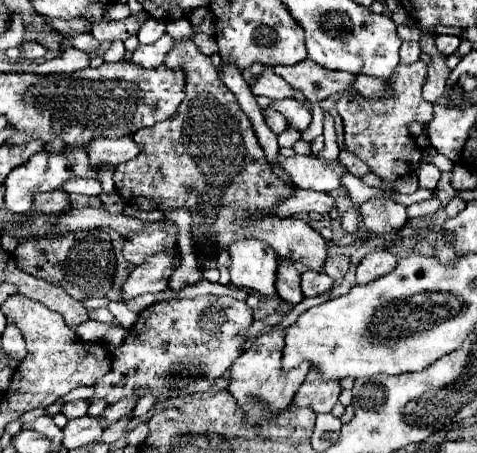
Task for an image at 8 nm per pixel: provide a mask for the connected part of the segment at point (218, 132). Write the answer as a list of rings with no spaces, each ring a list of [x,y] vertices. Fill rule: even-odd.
[[[174,40],[174,46],[172,46],[172,50],[170,50],[168,56],[166,56],[166,66],[172,68],[172,70],[182,70],[182,72],[184,72],[184,76],[186,76],[186,86],[184,86],[186,96],[184,96],[184,100],[180,102],[178,112],[176,112],[174,118],[168,118],[168,120],[164,120],[164,122],[158,122],[156,126],[150,126],[150,128],[142,128],[142,130],[138,130],[138,132],[134,134],[134,140],[142,146],[142,150],[140,150],[140,154],[138,154],[136,158],[132,158],[132,160],[126,162],[126,164],[120,164],[120,166],[114,170],[116,192],[124,198],[126,204],[130,204],[130,206],[134,206],[134,208],[138,208],[138,210],[174,210],[174,208],[188,208],[188,210],[194,214],[194,218],[198,220],[198,226],[210,226],[210,232],[212,232],[212,236],[214,236],[214,238],[204,238],[202,242],[198,242],[198,250],[196,250],[196,252],[198,252],[200,256],[216,256],[218,250],[222,250],[222,248],[228,250],[228,246],[234,244],[236,240],[240,240],[240,238],[258,238],[258,240],[266,242],[270,248],[274,248],[274,252],[276,252],[282,260],[302,262],[302,264],[304,264],[306,268],[310,268],[310,270],[320,270],[320,268],[324,266],[324,260],[326,260],[326,240],[324,240],[306,220],[300,220],[300,218],[294,218],[294,216],[290,216],[290,218],[280,218],[280,216],[276,214],[278,204],[284,202],[286,198],[292,198],[292,196],[296,194],[296,188],[294,188],[290,182],[284,182],[280,176],[276,176],[276,174],[272,172],[272,168],[268,166],[266,156],[264,156],[264,150],[260,148],[258,138],[256,138],[256,134],[254,134],[254,130],[252,130],[250,118],[248,118],[248,116],[242,112],[242,108],[238,106],[236,96],[230,94],[230,90],[226,88],[226,84],[220,80],[220,76],[218,76],[214,64],[210,62],[210,58],[204,56],[204,54],[192,44],[192,40],[180,40],[180,42]]]

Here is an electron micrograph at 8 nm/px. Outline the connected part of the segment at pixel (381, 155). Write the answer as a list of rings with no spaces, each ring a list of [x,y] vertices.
[[[426,62],[400,64],[390,82],[394,96],[388,100],[368,100],[360,94],[344,94],[338,100],[338,114],[344,120],[344,142],[350,152],[354,152],[362,162],[370,166],[370,172],[386,182],[394,182],[402,176],[414,174],[420,166],[422,152],[408,132],[410,122],[428,122],[432,118],[432,104],[422,98],[422,84],[428,76]]]

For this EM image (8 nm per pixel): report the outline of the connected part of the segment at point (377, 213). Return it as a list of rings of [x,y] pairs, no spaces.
[[[386,190],[384,196],[376,196],[366,200],[360,206],[360,214],[368,232],[386,234],[400,230],[406,222],[406,206],[400,206],[392,200],[392,190]]]

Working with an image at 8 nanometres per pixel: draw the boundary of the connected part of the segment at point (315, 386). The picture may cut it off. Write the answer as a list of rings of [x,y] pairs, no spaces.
[[[310,370],[302,386],[296,390],[292,404],[310,406],[316,414],[326,414],[334,408],[340,394],[340,382],[322,382],[318,370]]]

